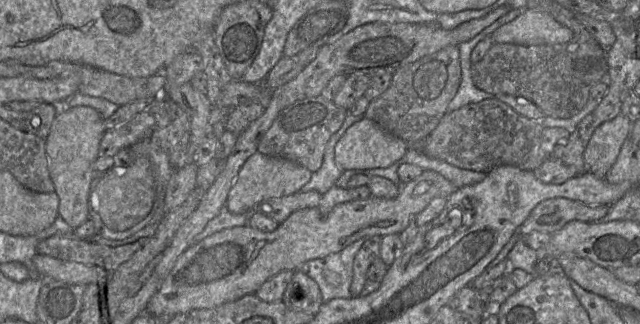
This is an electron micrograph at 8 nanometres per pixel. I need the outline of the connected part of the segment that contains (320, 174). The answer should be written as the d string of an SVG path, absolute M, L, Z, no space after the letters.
M347 114L340 129L330 137L326 144L321 167L312 173L309 182L301 188L300 192L316 191L323 195L336 184L343 170L335 162L335 146L345 131L363 118L364 116Z

